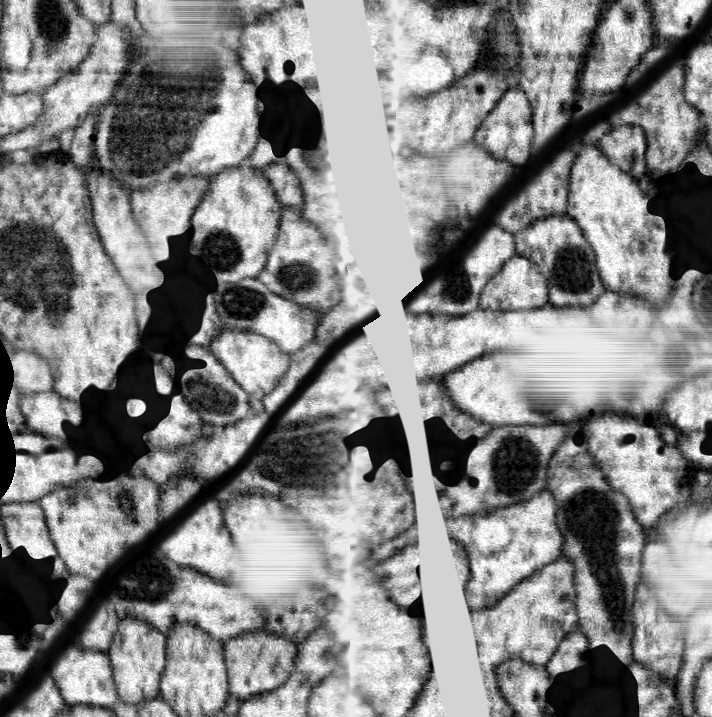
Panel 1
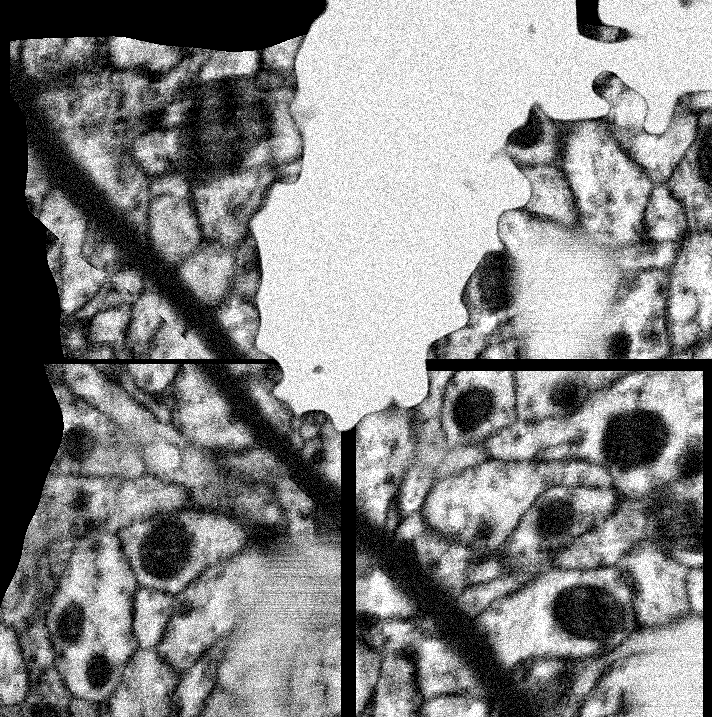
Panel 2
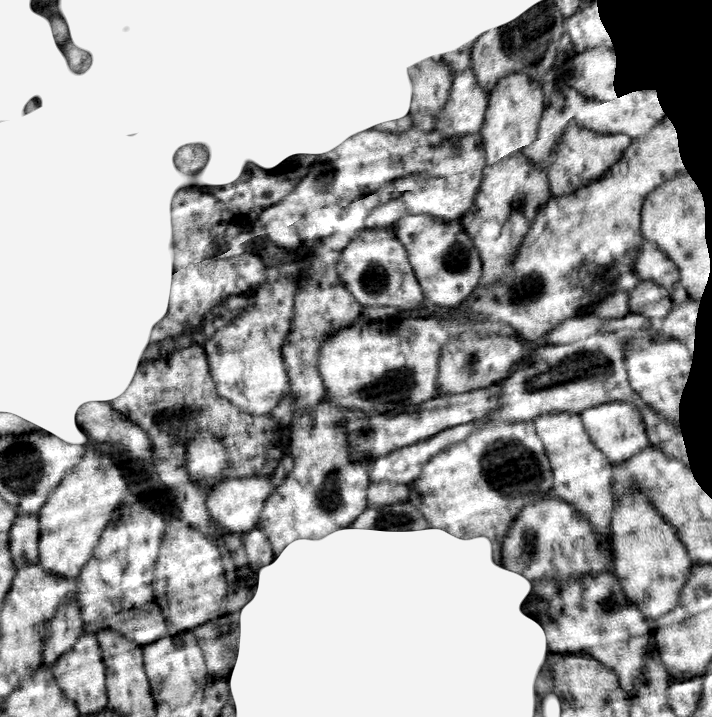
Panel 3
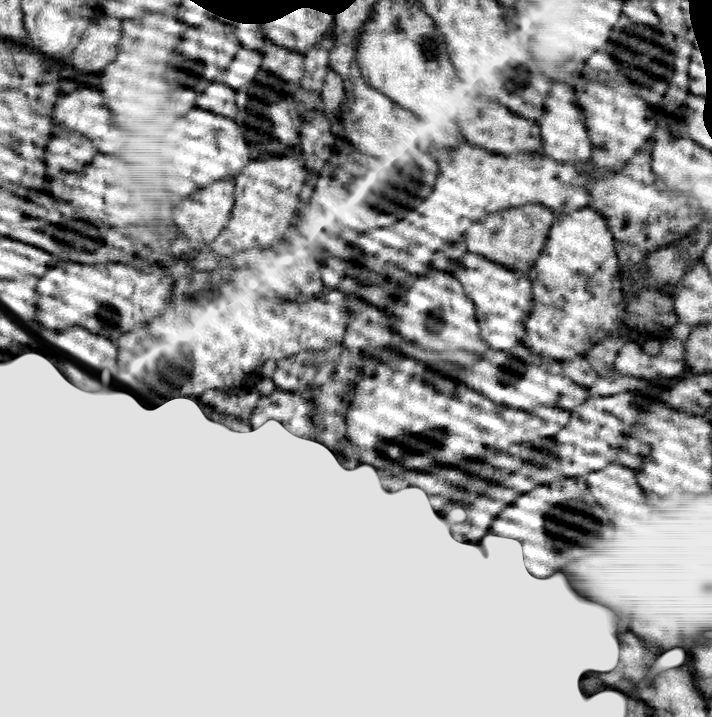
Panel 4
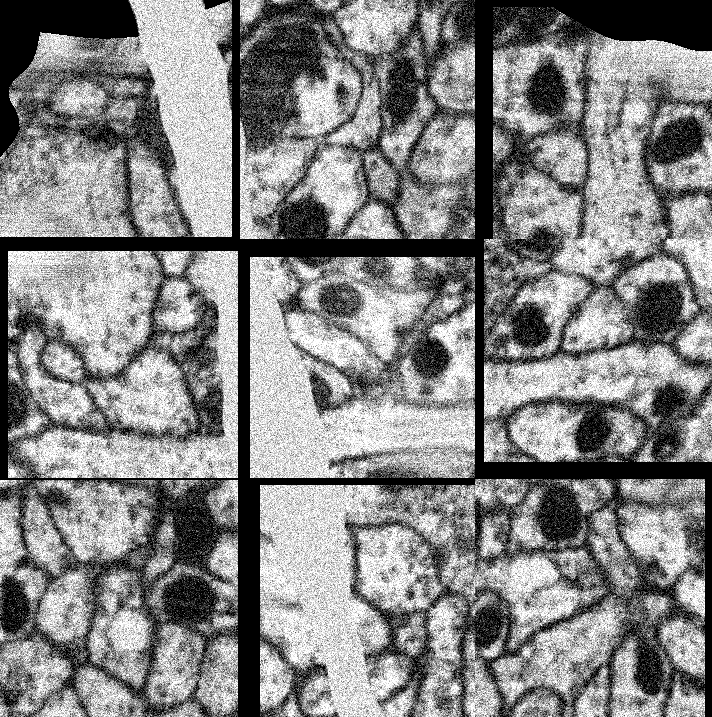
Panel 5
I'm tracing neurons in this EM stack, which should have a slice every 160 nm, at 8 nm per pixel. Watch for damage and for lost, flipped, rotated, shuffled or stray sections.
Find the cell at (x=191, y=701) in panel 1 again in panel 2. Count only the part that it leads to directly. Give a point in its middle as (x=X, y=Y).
(x=332, y=671)

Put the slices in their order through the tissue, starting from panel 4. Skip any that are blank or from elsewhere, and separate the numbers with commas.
4, 3, 2, 5, 1

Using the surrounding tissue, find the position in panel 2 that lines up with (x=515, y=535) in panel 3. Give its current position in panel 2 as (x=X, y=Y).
(x=594, y=680)

